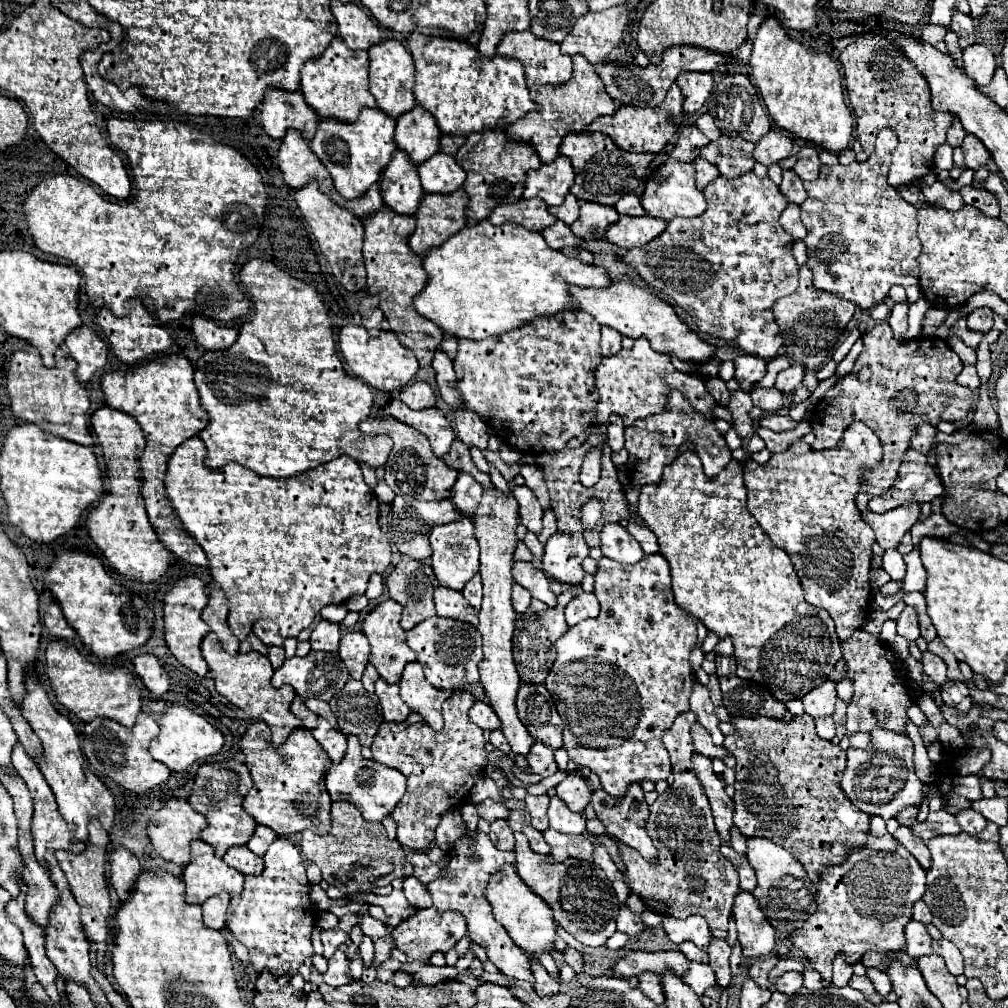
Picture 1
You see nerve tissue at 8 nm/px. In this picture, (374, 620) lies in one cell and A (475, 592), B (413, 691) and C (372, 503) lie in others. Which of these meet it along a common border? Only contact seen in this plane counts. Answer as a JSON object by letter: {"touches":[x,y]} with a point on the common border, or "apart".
{"A":"apart","B":{"touches":[404,668]},"C":"apart"}

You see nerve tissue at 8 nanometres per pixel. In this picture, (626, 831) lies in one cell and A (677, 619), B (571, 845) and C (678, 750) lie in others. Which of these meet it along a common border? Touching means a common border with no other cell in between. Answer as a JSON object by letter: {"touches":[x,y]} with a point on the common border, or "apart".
{"A":{"touches":[623,795]},"B":"apart","C":{"touches":[650,839]}}

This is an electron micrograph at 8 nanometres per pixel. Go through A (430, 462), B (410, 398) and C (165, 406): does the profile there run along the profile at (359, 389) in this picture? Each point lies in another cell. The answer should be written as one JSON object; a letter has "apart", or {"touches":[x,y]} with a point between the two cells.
{"A":{"touches":[376,434]},"B":"apart","C":{"touches":[199,399]}}

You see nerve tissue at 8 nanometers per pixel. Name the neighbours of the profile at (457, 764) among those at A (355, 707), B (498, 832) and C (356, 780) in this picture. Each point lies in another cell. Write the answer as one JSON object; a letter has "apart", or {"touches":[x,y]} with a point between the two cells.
{"A":{"touches":[373,739]},"B":"apart","C":{"touches":[400,773]}}

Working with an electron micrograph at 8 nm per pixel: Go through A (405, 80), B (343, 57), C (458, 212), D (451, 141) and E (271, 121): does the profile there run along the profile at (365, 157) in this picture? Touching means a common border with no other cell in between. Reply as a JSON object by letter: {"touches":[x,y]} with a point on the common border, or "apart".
{"A":{"touches":[385,113]},"B":{"touches":[348,120]},"C":"apart","D":"apart","E":{"touches":[316,130]}}

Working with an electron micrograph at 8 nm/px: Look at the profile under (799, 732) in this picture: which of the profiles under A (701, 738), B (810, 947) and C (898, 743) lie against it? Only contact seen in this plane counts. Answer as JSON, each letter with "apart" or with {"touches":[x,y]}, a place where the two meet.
{"A":{"touches":[726,749]},"B":{"touches":[848,854]},"C":{"touches":[844,791]}}

